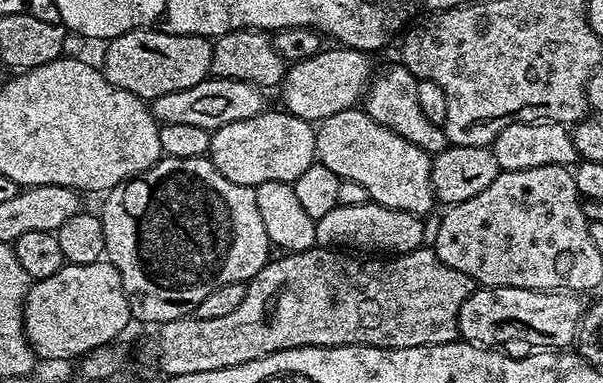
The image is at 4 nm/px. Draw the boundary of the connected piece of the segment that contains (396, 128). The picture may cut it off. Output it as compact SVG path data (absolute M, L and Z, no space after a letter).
M407 66L405 67L388 67L385 71L377 70L362 96L362 109L371 119L378 121L378 125L389 127L396 135L412 142L414 146L429 153L444 151L448 146L444 128L430 122L422 113L422 105L418 105L417 76Z

